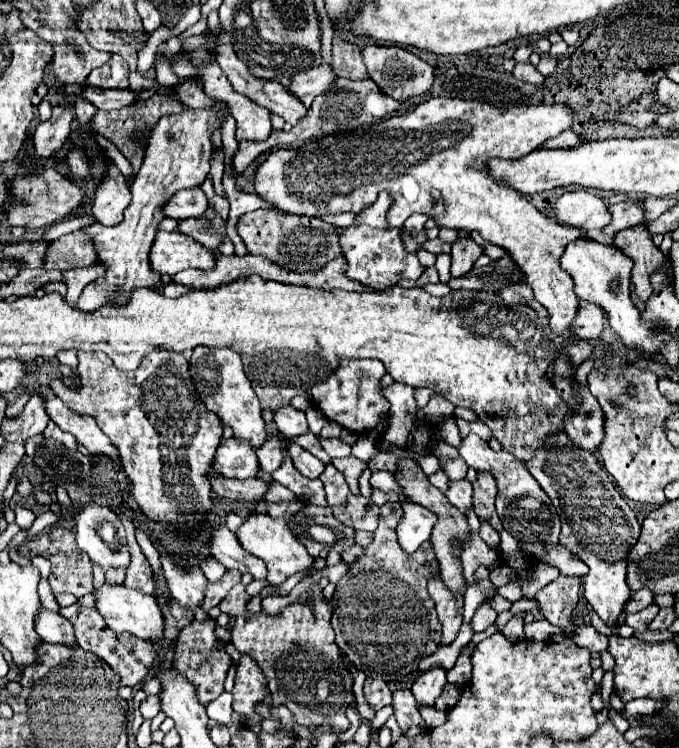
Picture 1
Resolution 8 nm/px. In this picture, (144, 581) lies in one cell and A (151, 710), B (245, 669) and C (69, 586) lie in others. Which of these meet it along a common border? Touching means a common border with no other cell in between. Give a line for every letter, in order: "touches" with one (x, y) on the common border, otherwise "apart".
A: apart
B: apart
C: apart

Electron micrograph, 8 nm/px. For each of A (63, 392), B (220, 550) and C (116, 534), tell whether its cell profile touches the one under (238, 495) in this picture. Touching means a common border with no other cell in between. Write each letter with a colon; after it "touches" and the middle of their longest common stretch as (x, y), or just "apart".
A: touches (211, 485)
B: apart
C: apart

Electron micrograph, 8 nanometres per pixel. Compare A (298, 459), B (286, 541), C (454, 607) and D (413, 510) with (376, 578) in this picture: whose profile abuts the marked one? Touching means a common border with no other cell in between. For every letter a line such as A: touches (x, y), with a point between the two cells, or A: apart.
A: apart
B: apart
C: touches (434, 607)
D: touches (397, 535)

